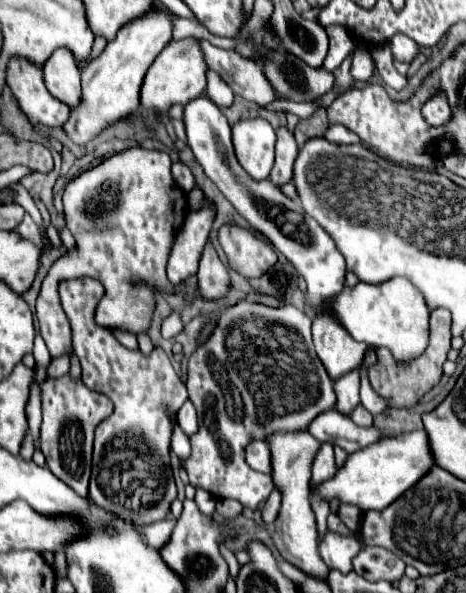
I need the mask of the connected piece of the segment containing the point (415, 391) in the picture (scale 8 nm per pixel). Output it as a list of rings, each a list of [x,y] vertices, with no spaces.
[[[438,308],[432,312],[430,316],[430,344],[426,348],[426,352],[414,360],[410,366],[402,368],[398,364],[394,364],[394,358],[390,356],[390,352],[386,352],[386,348],[376,350],[376,364],[368,368],[368,380],[372,390],[384,398],[388,402],[388,408],[412,408],[418,404],[418,400],[430,390],[434,388],[440,378],[442,378],[442,364],[446,362],[446,356],[450,352],[450,312],[444,308]]]

